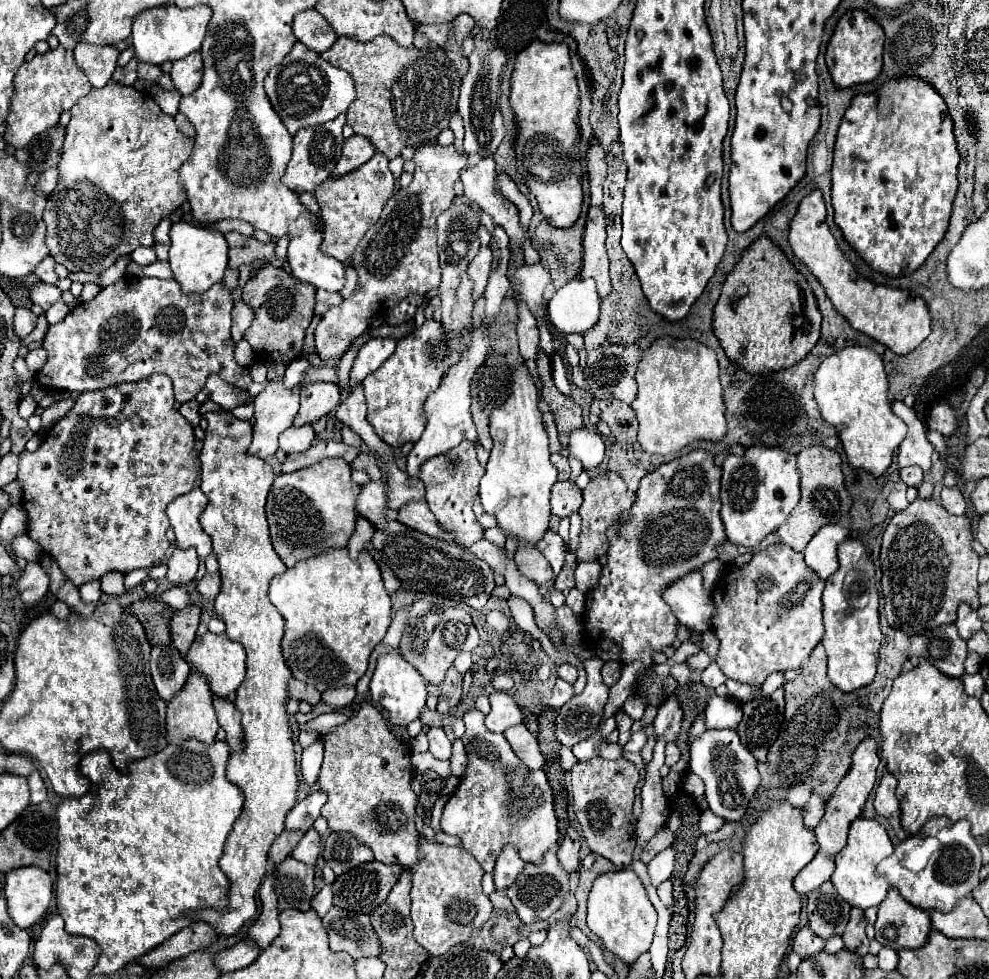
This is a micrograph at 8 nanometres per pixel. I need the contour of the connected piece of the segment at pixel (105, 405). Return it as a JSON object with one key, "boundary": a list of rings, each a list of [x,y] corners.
{"boundary":[[[154,373],[148,379],[136,381],[136,383],[122,383],[116,387],[108,387],[104,391],[92,391],[92,393],[80,393],[76,399],[76,405],[48,431],[44,443],[34,451],[22,451],[20,453],[20,471],[18,471],[18,481],[22,483],[22,507],[28,515],[28,537],[34,539],[44,553],[48,553],[58,567],[66,573],[66,577],[74,585],[84,585],[96,579],[102,579],[102,575],[110,571],[118,573],[130,573],[134,569],[150,569],[156,561],[160,561],[168,547],[170,541],[166,539],[166,529],[170,527],[168,517],[166,517],[166,507],[172,499],[178,495],[184,495],[192,491],[194,481],[200,473],[200,461],[194,461],[194,429],[192,425],[174,409],[174,391],[172,391],[172,381],[164,373]]]}

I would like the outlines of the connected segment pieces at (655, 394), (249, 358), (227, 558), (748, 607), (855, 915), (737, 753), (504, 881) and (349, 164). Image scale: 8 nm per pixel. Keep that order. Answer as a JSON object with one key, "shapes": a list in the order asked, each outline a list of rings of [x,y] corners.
{"shapes":[[[[672,337],[656,339],[656,343],[652,343],[652,347],[644,353],[644,359],[638,365],[636,383],[638,383],[638,397],[632,403],[632,409],[640,423],[638,443],[642,445],[642,451],[650,455],[672,455],[696,441],[724,439],[728,431],[726,405],[718,377],[718,359],[712,349],[692,339],[672,339]]],[[[240,341],[236,347],[234,347],[234,357],[238,359],[236,363],[244,365],[244,367],[250,367],[256,363],[256,355],[252,351],[252,347],[248,345],[248,341]]],[[[228,411],[206,413],[206,421],[208,421],[208,429],[206,429],[206,439],[204,439],[204,445],[202,445],[202,451],[200,451],[200,461],[202,461],[202,485],[200,485],[200,489],[202,489],[204,495],[208,497],[208,507],[204,509],[204,513],[202,513],[202,517],[200,517],[200,523],[202,523],[204,531],[212,537],[214,553],[216,553],[218,563],[220,563],[222,587],[220,587],[220,593],[218,593],[218,597],[216,597],[216,605],[214,605],[214,609],[216,609],[216,615],[226,623],[226,635],[228,635],[232,641],[238,641],[238,643],[244,645],[244,651],[246,651],[246,667],[248,667],[248,671],[246,671],[246,679],[244,679],[242,685],[238,687],[238,691],[236,691],[236,699],[234,699],[236,709],[240,709],[240,713],[242,713],[242,731],[244,731],[244,737],[242,737],[242,749],[240,749],[240,751],[232,751],[232,753],[230,753],[230,759],[228,759],[228,765],[226,765],[226,777],[228,777],[228,781],[234,783],[234,785],[244,793],[244,809],[242,809],[238,821],[234,823],[234,829],[230,831],[230,835],[228,835],[228,839],[226,839],[226,851],[224,851],[224,857],[220,859],[220,869],[224,871],[224,875],[226,875],[228,881],[230,881],[228,907],[226,907],[224,911],[222,911],[222,909],[212,909],[212,907],[208,907],[208,909],[200,909],[200,911],[190,911],[190,913],[184,915],[184,917],[192,919],[192,921],[208,923],[208,925],[216,931],[218,937],[232,937],[232,935],[236,935],[236,933],[238,933],[238,931],[240,931],[240,929],[254,917],[254,915],[256,915],[256,889],[258,889],[258,885],[260,885],[260,881],[262,881],[262,877],[264,877],[264,873],[266,873],[266,855],[268,855],[268,849],[270,849],[272,841],[284,831],[284,819],[286,819],[286,813],[296,805],[296,795],[298,795],[298,775],[296,775],[296,757],[294,757],[294,741],[292,741],[292,729],[290,729],[290,715],[286,713],[286,703],[288,703],[288,699],[290,699],[290,695],[288,695],[288,685],[290,685],[290,679],[292,679],[292,671],[290,671],[290,667],[288,667],[284,655],[282,655],[284,619],[282,619],[282,615],[276,611],[276,607],[272,607],[272,603],[270,603],[270,599],[268,599],[268,585],[270,585],[272,577],[278,575],[278,573],[284,573],[284,571],[286,571],[286,565],[282,563],[282,559],[278,557],[278,553],[276,553],[274,547],[272,547],[270,533],[268,533],[268,523],[266,523],[266,513],[264,513],[266,495],[268,495],[270,485],[272,485],[272,481],[274,481],[274,473],[272,473],[272,467],[266,465],[262,459],[256,459],[256,457],[246,455],[246,449],[248,449],[248,445],[250,445],[250,441],[252,441],[252,425],[250,425],[248,421],[240,421],[240,419],[232,417]]],[[[782,543],[770,545],[764,551],[754,553],[752,561],[744,565],[738,573],[728,571],[720,579],[714,589],[716,617],[714,617],[714,633],[720,639],[720,651],[716,657],[718,667],[730,679],[748,685],[762,685],[766,677],[774,671],[802,669],[812,649],[822,641],[822,591],[824,581],[818,575],[812,575],[804,563],[804,555],[784,547]]],[[[852,909],[850,911],[850,923],[848,923],[848,927],[846,927],[844,935],[842,935],[844,947],[848,951],[860,955],[860,957],[864,957],[868,953],[868,945],[870,945],[866,933],[864,933],[866,925],[868,925],[868,921],[866,921],[864,913],[860,909]]],[[[704,731],[700,739],[694,739],[690,743],[690,771],[704,781],[710,811],[724,821],[740,821],[746,815],[754,793],[760,789],[760,773],[756,769],[756,759],[748,753],[746,747],[742,747],[736,731]]],[[[506,847],[500,855],[500,859],[496,861],[496,867],[494,867],[496,889],[506,891],[508,887],[512,887],[516,877],[520,875],[520,871],[524,871],[524,863],[518,857],[518,851],[514,847]]],[[[360,135],[358,137],[350,137],[346,143],[344,143],[344,149],[342,149],[342,157],[340,157],[340,163],[336,163],[334,171],[332,171],[332,179],[338,179],[338,177],[344,177],[352,171],[356,171],[360,165],[364,165],[366,161],[370,161],[374,157],[376,149],[368,143],[368,139],[362,139]]]]}

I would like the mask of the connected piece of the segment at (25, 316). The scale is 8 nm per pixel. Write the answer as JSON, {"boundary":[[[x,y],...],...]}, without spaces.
{"boundary":[[[16,309],[14,315],[14,333],[18,339],[24,339],[32,333],[32,329],[36,327],[36,315],[30,309]]]}

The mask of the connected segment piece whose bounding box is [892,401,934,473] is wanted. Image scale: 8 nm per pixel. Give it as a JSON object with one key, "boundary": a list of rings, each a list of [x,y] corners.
{"boundary":[[[896,401],[892,405],[892,411],[908,425],[908,435],[898,447],[898,469],[910,467],[910,465],[918,465],[924,473],[930,471],[934,447],[930,445],[930,441],[926,437],[924,423],[902,401]]]}

